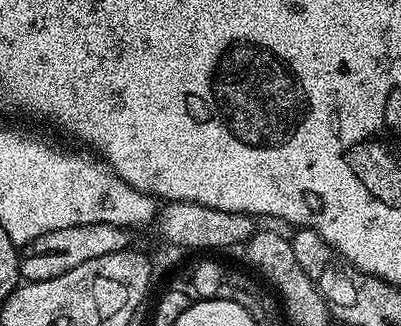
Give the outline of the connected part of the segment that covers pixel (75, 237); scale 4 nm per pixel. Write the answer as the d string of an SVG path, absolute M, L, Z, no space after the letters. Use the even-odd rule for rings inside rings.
M83 224L82 226L66 226L66 230L54 230L42 234L42 238L34 238L34 242L23 245L20 258L20 274L25 281L58 278L58 274L66 274L66 270L74 270L74 266L82 266L82 262L90 262L90 258L102 258L102 254L127 252L133 247L133 229L115 228L109 224Z

